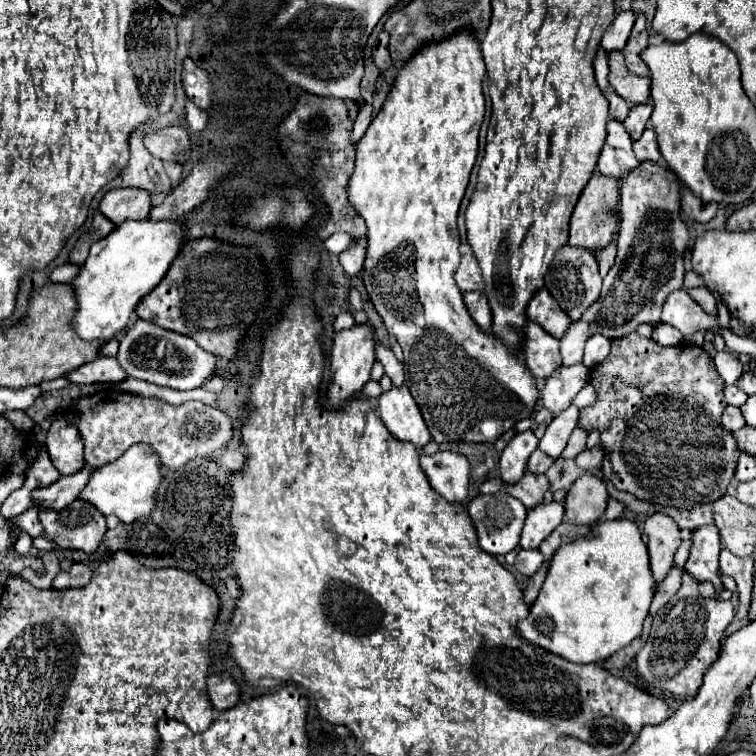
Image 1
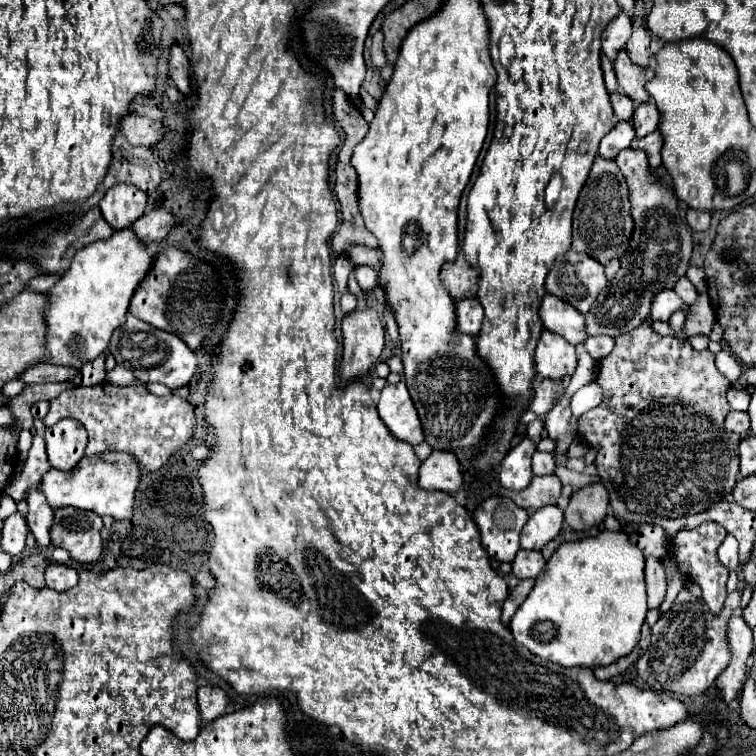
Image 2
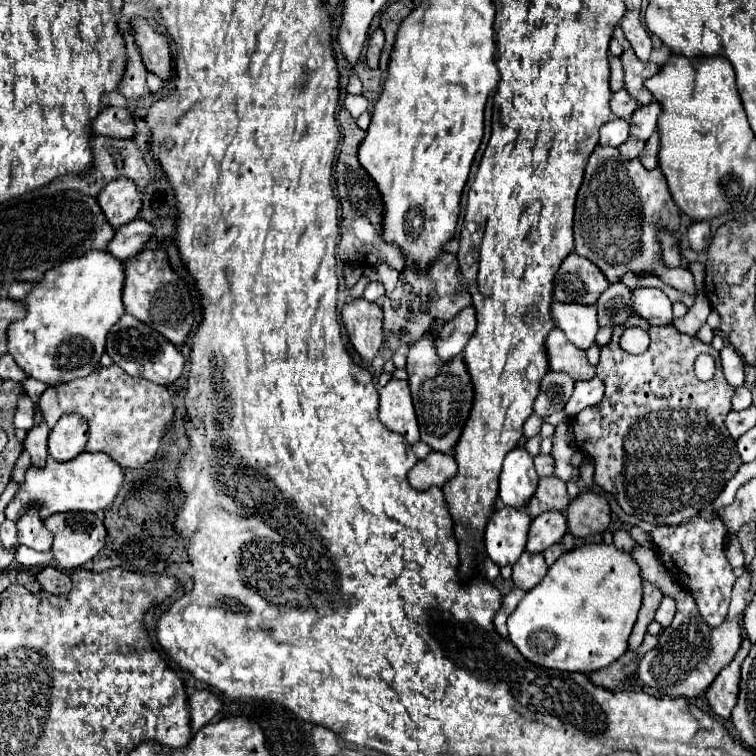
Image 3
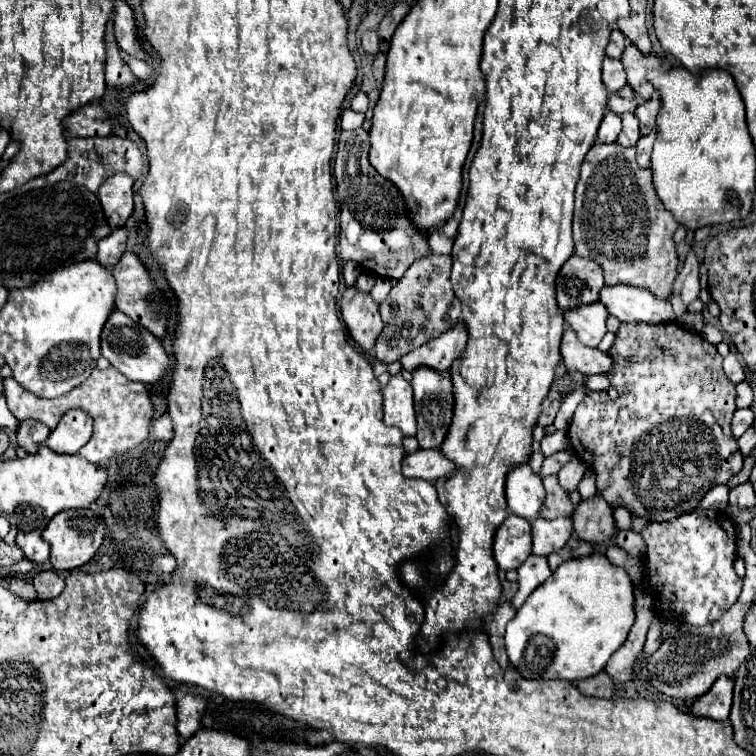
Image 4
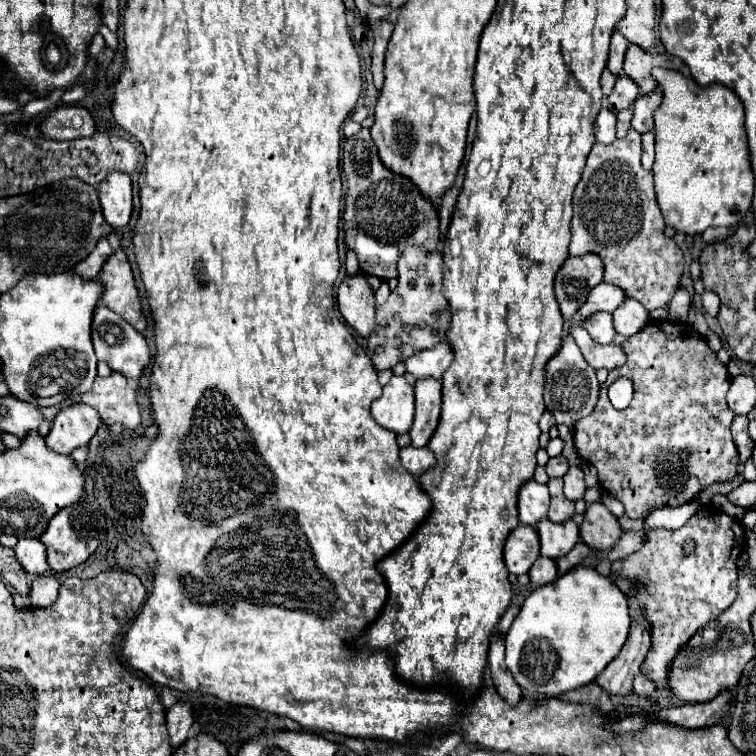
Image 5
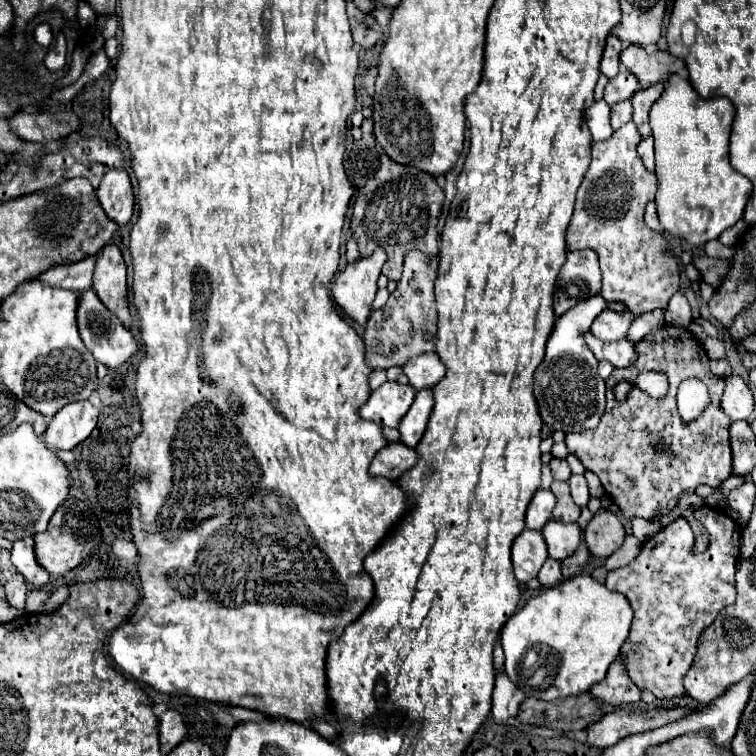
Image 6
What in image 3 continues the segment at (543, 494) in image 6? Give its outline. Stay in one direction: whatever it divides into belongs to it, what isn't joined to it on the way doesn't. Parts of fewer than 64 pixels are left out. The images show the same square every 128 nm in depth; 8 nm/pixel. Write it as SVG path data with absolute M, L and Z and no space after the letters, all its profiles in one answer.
M514 448L506 454L500 474L500 500L508 506L522 508L536 492L538 474L534 470L532 456L526 448Z

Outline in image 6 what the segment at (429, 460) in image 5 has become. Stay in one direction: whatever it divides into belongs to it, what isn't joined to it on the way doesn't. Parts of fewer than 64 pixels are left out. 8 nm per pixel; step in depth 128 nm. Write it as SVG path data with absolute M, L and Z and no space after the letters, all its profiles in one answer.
M390 444L376 454L376 458L370 464L370 472L376 476L398 480L406 470L410 470L416 464L418 458L418 452L406 444Z

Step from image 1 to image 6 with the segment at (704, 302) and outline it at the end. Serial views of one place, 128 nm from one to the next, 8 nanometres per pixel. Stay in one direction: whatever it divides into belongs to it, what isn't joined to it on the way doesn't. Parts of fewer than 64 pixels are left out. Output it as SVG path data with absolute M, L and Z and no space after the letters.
M628 122L620 130L616 130L612 134L612 138L592 144L592 162L578 188L574 216L568 226L568 234L566 234L568 250L592 248L598 254L600 268L602 268L604 298L608 302L614 302L614 300L626 302L630 312L634 312L634 316L640 316L640 314L656 310L656 308L664 310L668 306L668 300L672 298L672 294L676 294L680 288L678 260L674 256L666 256L666 252L670 250L668 240L660 232L650 230L644 222L646 204L650 200L654 200L654 194L656 194L656 176L644 168L644 164L636 152L636 146L640 140L642 140L642 136L640 136L636 124Z

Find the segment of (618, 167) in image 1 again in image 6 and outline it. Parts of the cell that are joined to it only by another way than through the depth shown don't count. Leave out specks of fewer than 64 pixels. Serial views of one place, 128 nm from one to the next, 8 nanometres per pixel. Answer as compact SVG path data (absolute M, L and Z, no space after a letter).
M600 100L600 102L594 102L588 110L586 110L586 114L584 114L584 118L586 118L586 124L588 124L588 128L590 128L590 132L592 132L592 138L598 142L598 140L608 140L610 136L612 136L612 126L610 126L610 106L604 102L604 100Z

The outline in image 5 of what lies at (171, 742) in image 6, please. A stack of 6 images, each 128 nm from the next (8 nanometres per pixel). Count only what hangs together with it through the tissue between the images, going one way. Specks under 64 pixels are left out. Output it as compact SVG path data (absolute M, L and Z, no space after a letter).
M178 702L166 710L166 720L168 720L170 742L174 748L178 748L188 738L188 730L194 722L194 710L190 704Z

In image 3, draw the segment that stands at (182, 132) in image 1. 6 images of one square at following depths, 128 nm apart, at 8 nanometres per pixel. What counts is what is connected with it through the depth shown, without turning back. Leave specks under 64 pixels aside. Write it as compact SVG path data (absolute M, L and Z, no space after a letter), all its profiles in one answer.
M106 108L100 112L100 118L92 122L94 134L110 136L110 138L134 138L136 122L124 108Z

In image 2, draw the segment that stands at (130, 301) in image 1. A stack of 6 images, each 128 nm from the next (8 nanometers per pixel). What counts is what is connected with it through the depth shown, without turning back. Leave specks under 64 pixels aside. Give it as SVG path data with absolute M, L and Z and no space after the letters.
M130 228L116 230L108 240L88 244L76 252L72 266L48 292L48 364L82 368L108 348L112 332L126 322L130 298L152 268L154 254L140 244Z

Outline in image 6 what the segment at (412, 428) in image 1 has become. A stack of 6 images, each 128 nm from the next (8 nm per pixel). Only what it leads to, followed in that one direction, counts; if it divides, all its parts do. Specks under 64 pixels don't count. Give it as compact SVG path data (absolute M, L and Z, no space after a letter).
M386 382L370 394L368 402L360 408L360 416L388 428L398 428L414 402L414 394L416 390L410 384L402 386L398 382Z

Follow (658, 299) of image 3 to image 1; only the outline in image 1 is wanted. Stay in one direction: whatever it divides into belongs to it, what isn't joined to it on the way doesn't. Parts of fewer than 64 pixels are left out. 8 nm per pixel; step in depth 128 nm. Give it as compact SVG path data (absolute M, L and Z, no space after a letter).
M676 290L662 308L662 322L678 328L684 336L694 334L696 330L714 330L716 320L712 320L696 300L688 296L686 290Z

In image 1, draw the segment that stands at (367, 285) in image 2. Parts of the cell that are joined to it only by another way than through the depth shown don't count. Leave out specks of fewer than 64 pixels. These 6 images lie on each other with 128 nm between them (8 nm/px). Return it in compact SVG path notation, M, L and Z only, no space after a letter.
M352 244L352 246L348 246L344 252L338 254L340 266L344 268L344 272L346 272L348 276L358 276L358 274L362 272L364 252L366 252L366 248L364 248L362 244Z

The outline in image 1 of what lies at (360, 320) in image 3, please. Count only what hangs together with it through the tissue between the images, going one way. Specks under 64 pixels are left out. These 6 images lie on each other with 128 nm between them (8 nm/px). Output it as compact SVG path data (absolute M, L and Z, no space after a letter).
M352 326L348 330L342 330L334 336L332 352L330 352L330 372L332 372L332 384L326 390L326 398L332 408L340 408L348 398L352 398L356 392L362 390L362 386L370 380L370 368L376 360L374 354L374 332L372 326Z

